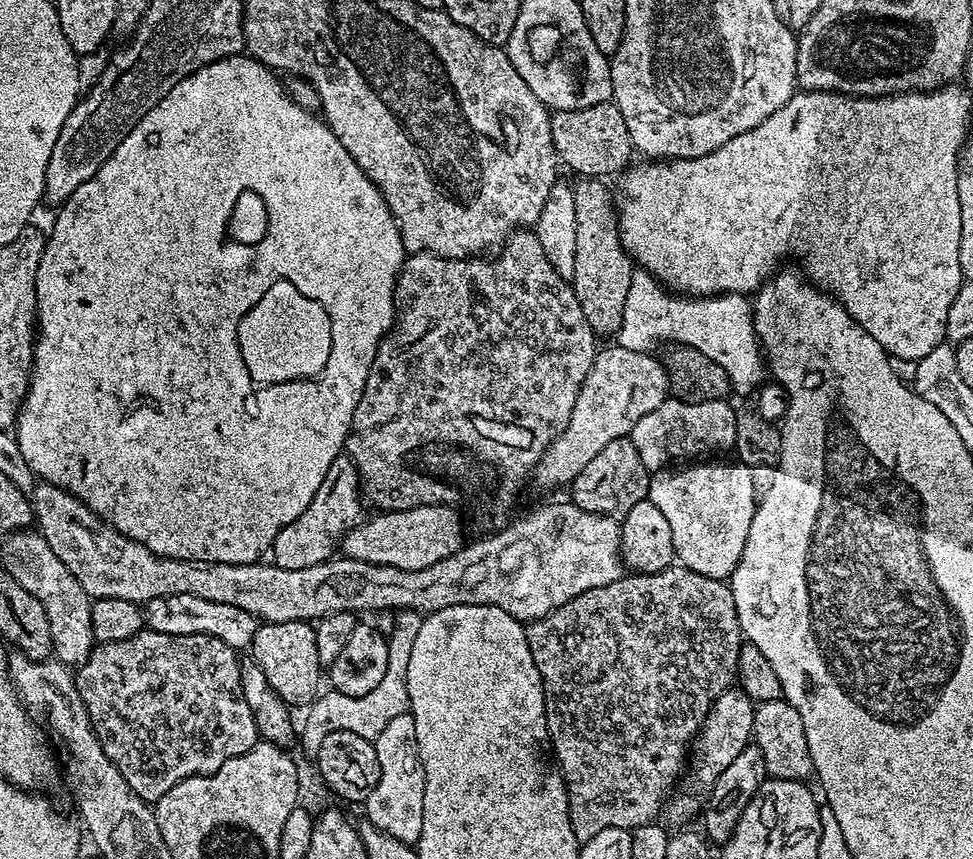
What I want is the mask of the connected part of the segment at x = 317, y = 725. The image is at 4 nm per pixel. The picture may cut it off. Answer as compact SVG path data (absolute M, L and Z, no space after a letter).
M401 608L393 616L395 616L392 622L393 629L391 632L389 630L386 638L388 641L386 674L382 676L382 680L378 682L374 690L370 690L368 694L352 696L330 688L319 693L307 707L302 730L300 732L299 729L298 732L298 740L301 740L302 748L308 757L314 758L319 747L322 746L323 739L335 730L350 730L352 734L359 734L367 740L375 741L376 736L386 728L386 723L390 718L399 712L409 711L407 672L411 647L418 638L424 616L413 608Z

